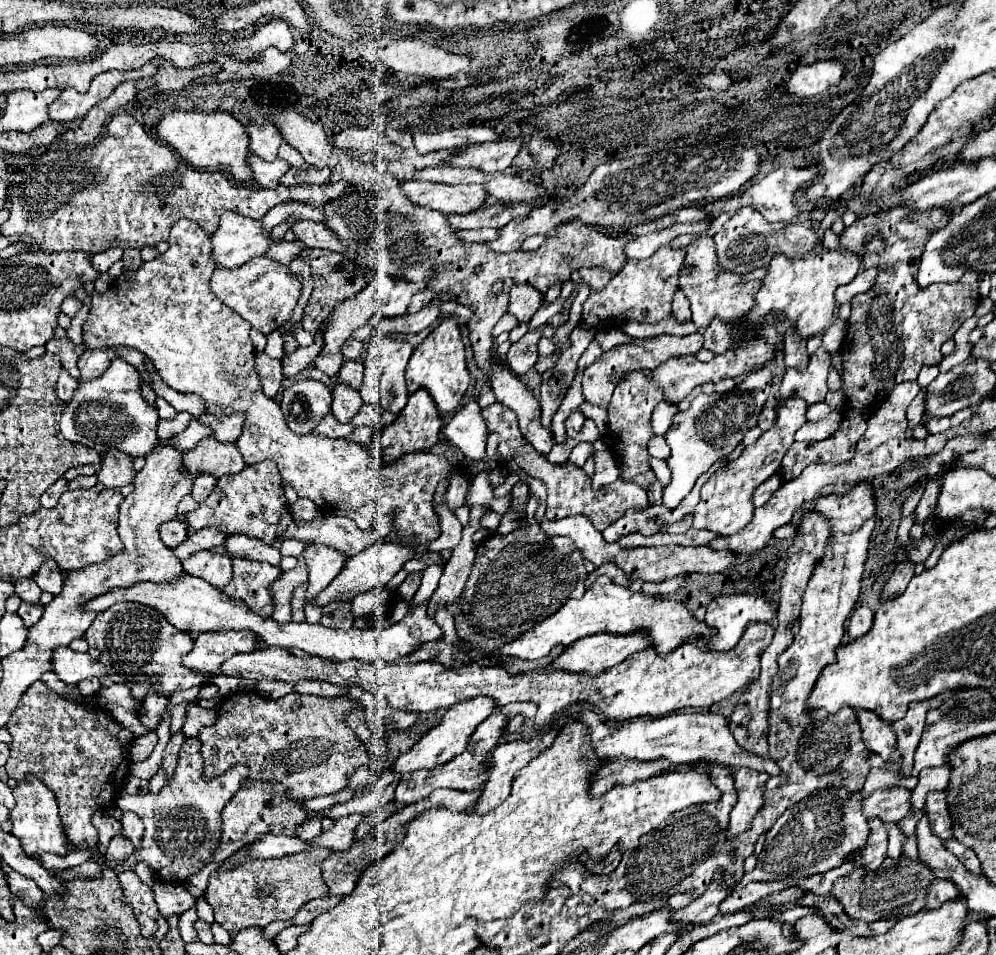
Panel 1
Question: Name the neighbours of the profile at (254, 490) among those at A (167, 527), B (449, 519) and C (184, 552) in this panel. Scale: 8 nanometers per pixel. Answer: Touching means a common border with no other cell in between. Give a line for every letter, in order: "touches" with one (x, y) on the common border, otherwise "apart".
A: touches (186, 524)
B: apart
C: touches (209, 527)

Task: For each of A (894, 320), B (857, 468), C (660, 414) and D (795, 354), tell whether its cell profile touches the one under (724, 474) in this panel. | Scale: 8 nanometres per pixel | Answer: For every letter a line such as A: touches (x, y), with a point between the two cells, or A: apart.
A: touches (784, 454)
B: touches (742, 528)
C: apart
D: apart

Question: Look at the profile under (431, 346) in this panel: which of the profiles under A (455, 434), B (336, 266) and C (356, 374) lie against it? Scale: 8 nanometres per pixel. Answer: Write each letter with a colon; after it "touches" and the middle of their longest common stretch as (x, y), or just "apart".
A: touches (454, 412)
B: apart
C: apart

